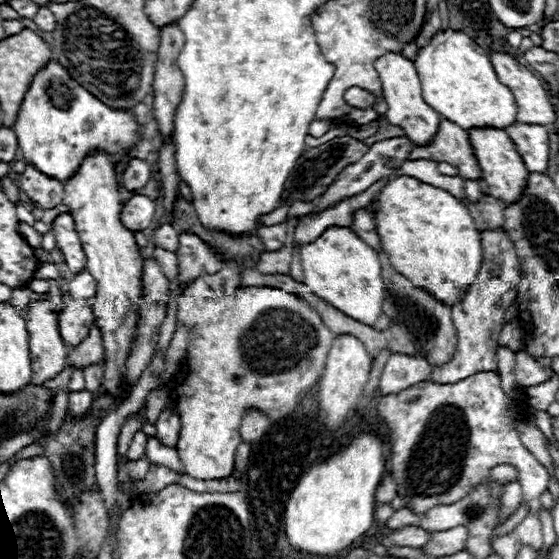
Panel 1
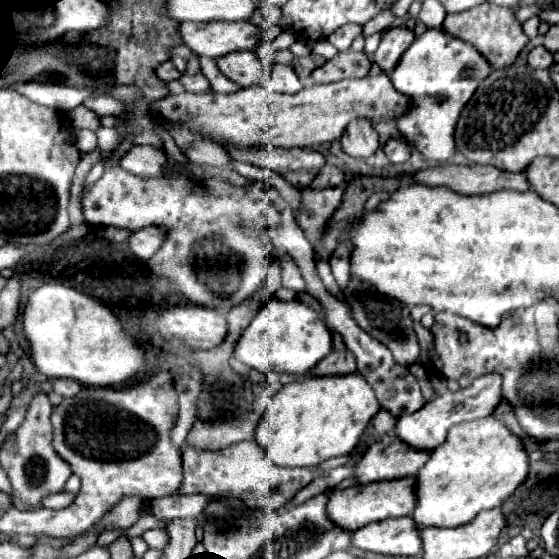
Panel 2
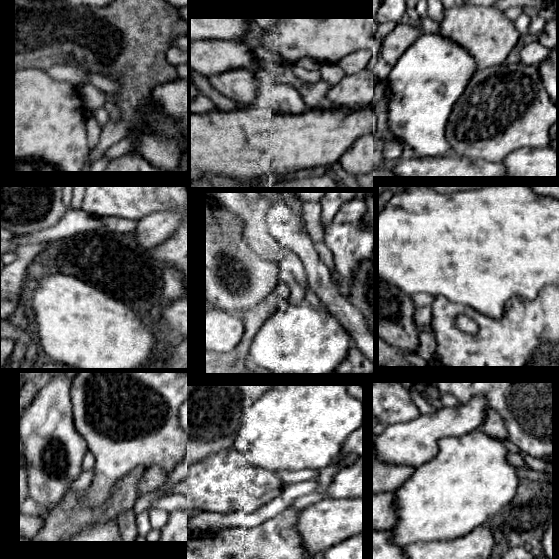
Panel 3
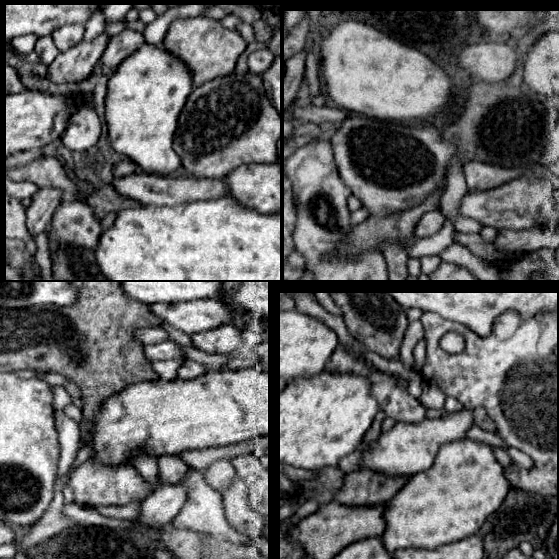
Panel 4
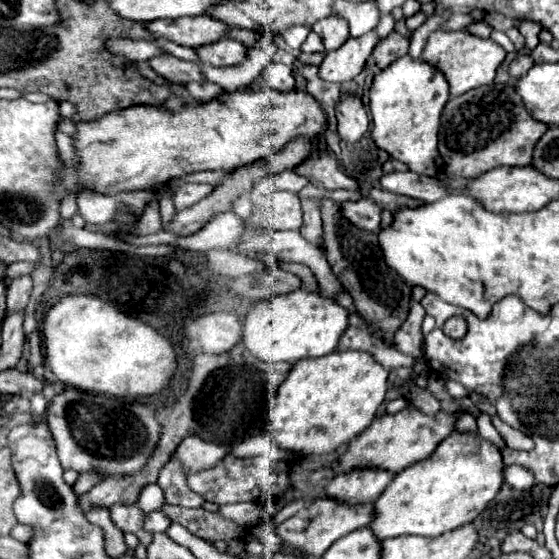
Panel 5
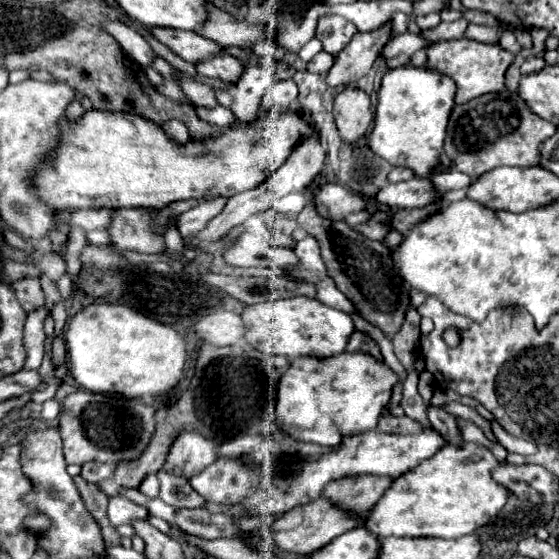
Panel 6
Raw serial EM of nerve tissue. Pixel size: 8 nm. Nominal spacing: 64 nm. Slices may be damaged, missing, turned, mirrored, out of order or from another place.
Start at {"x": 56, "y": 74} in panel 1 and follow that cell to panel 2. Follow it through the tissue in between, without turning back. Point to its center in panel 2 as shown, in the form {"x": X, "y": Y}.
{"x": 439, "y": 72}

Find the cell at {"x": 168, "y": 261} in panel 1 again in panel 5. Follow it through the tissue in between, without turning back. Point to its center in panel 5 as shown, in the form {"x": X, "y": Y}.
{"x": 294, "y": 183}

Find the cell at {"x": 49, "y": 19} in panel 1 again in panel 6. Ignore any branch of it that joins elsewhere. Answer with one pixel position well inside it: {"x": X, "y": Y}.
{"x": 533, "y": 65}

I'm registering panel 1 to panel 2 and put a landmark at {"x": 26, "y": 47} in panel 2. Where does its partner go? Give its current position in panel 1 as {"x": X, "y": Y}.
{"x": 64, "y": 544}

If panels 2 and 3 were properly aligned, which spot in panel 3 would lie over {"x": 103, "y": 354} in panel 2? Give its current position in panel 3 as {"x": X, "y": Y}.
{"x": 103, "y": 340}

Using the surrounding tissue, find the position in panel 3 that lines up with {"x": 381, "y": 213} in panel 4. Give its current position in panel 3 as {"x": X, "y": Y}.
{"x": 112, "y": 464}

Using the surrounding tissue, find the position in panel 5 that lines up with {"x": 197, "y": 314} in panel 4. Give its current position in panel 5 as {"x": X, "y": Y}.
{"x": 207, "y": 31}

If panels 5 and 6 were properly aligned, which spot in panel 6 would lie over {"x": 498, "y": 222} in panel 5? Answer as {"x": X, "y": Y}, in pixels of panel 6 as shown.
{"x": 513, "y": 218}

